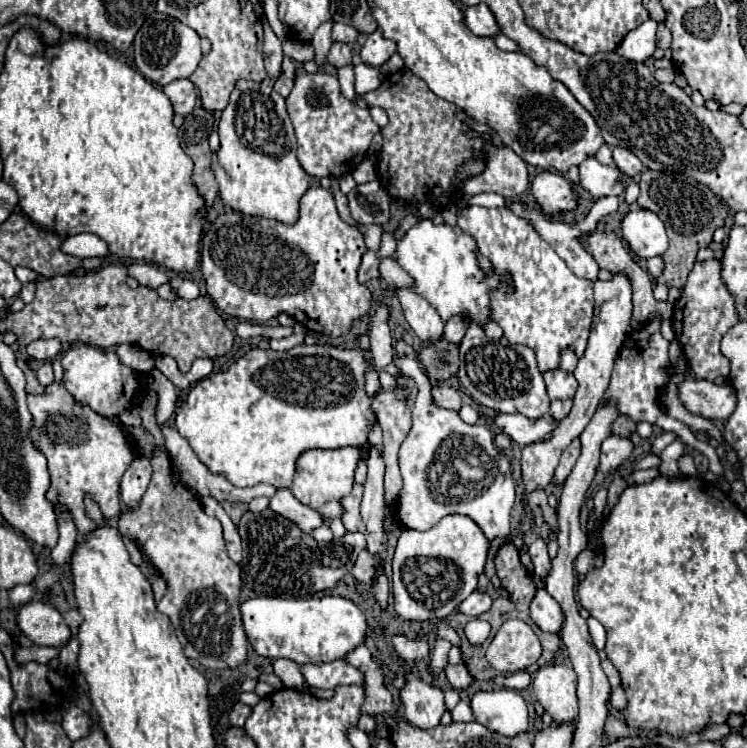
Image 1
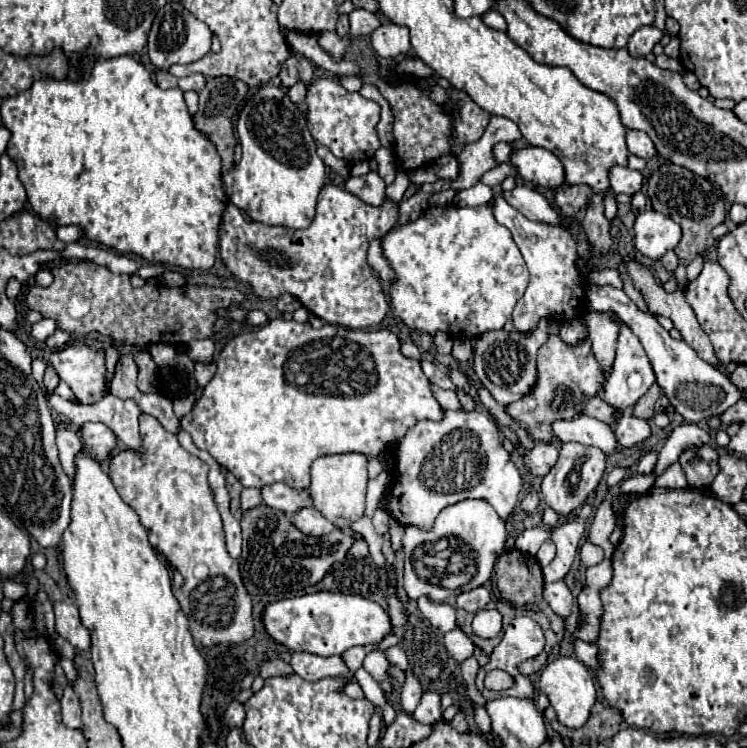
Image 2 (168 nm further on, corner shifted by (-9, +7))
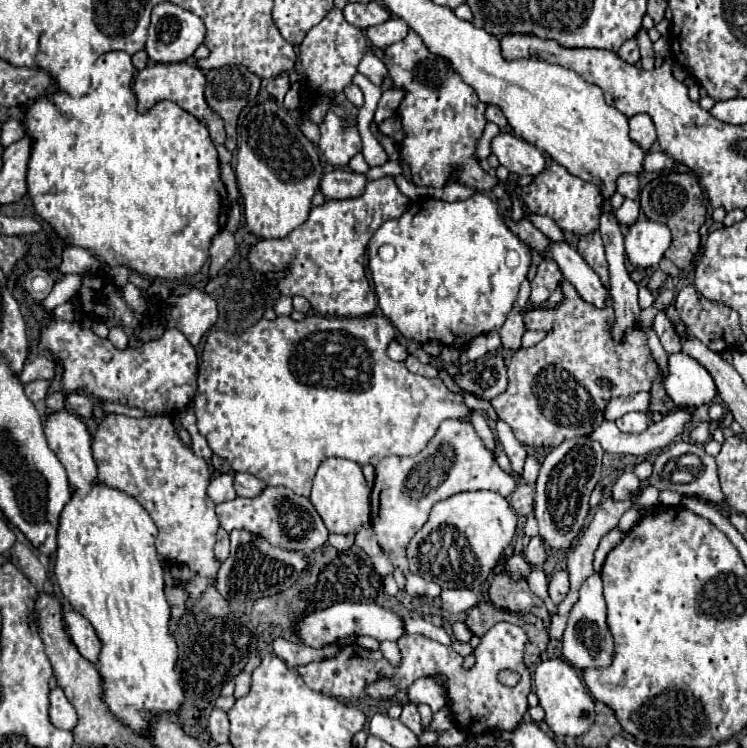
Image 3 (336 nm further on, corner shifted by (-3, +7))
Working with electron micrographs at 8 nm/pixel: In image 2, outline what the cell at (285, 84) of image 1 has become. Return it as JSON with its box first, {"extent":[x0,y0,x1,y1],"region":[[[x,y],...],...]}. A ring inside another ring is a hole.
{"extent":[288,82,306,104],"region":[[[296,82],[290,90],[288,90],[288,96],[290,96],[290,100],[294,102],[294,104],[302,104],[304,102],[304,98],[306,98],[306,86],[302,84],[302,82]]]}

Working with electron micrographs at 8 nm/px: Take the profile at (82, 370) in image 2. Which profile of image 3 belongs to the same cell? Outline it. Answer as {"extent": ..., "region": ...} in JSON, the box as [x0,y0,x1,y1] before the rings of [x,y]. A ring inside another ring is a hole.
{"extent":[18,354,56,384],"region":[[[30,354],[26,364],[24,364],[24,370],[18,374],[20,380],[24,384],[32,382],[32,380],[38,380],[38,378],[46,378],[46,380],[52,380],[56,376],[56,360],[50,358],[50,356],[44,356],[44,354]]]}

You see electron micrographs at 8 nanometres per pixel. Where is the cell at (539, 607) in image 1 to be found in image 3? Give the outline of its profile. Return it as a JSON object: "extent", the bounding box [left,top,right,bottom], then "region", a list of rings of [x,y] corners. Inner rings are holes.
{"extent":[548,570,568,604],"region":[[[560,570],[550,578],[548,594],[554,604],[560,604],[566,598],[566,594],[568,594],[568,572],[566,570]]]}

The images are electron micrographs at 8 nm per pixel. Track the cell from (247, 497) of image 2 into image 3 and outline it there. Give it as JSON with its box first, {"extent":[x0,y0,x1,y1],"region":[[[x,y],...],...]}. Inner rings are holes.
{"extent":[208,474,238,504],"region":[[[220,474],[216,480],[210,482],[208,486],[208,496],[218,504],[218,502],[228,502],[234,500],[238,494],[234,490],[234,476],[232,474]]]}

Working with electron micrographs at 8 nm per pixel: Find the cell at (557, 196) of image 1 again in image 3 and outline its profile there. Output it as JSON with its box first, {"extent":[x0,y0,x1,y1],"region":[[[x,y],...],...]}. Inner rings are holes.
{"extent":[492,132,546,176],"region":[[[500,132],[492,140],[492,152],[516,176],[538,176],[546,170],[546,152],[508,132]]]}

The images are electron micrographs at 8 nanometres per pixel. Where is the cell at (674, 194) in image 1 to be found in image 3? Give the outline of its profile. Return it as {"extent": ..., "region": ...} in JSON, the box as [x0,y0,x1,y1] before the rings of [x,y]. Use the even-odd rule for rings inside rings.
{"extent":[640,172,706,272],"region":[[[688,172],[660,174],[652,182],[648,182],[644,186],[644,190],[640,192],[640,206],[642,206],[644,214],[650,220],[662,222],[662,224],[666,224],[670,228],[672,244],[670,244],[670,248],[668,248],[668,252],[664,256],[670,258],[680,272],[688,272],[692,268],[694,258],[696,258],[698,248],[700,248],[698,230],[706,222],[704,194],[702,194],[702,188],[698,184],[698,180]]]}

